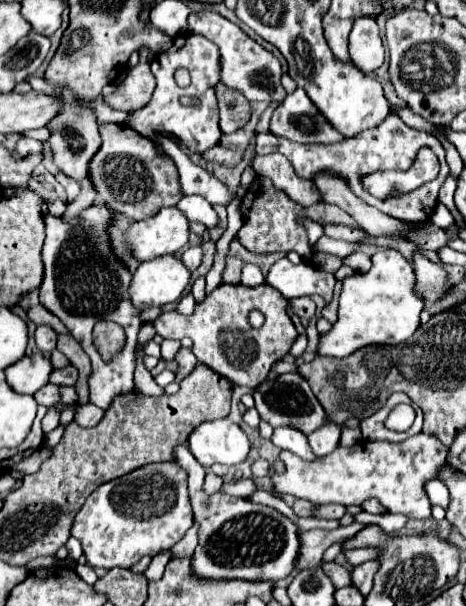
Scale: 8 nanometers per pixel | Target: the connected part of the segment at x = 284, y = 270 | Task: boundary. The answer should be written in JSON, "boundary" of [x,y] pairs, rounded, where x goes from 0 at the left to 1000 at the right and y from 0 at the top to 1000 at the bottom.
{"boundary":[[[603,426],[582,439],[573,465],[620,495],[637,488],[680,485],[706,502],[715,488],[719,455],[693,442],[680,442],[672,432],[624,436],[616,426]]]}

